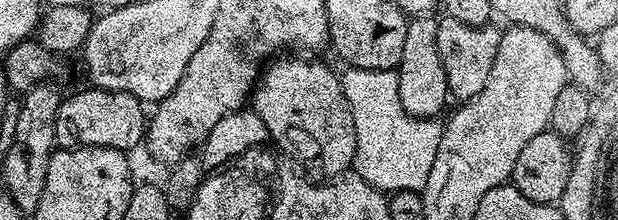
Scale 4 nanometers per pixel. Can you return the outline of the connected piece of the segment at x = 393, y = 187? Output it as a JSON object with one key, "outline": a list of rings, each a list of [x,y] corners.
{"outline":[[[350,67],[344,71],[340,73],[340,78],[355,122],[357,153],[353,168],[357,175],[386,194],[421,192],[427,186],[431,166],[435,166],[435,153],[439,150],[439,138],[443,131],[442,121],[437,118],[421,120],[403,110],[403,102],[399,102],[396,71]]]}

